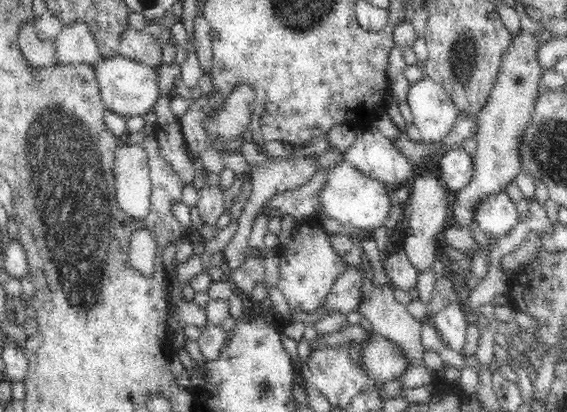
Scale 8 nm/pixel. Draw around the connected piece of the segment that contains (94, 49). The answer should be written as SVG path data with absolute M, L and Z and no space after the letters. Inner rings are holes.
M80 19L63 25L55 44L59 65L84 63L94 66L102 60L90 26Z

